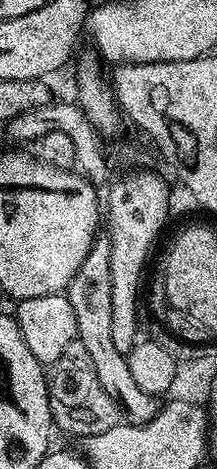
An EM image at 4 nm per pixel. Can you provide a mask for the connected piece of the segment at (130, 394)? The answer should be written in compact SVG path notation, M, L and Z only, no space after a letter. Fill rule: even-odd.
M98 237L92 242L92 251L86 261L82 261L78 273L74 273L68 282L66 294L70 309L74 309L77 340L86 345L86 353L90 353L90 361L94 361L94 373L98 373L102 389L114 397L127 422L148 423L157 413L157 396L146 393L134 382L127 358L114 349L114 337L110 337L110 312L114 306L114 301L110 301L110 247L111 243L104 237Z

